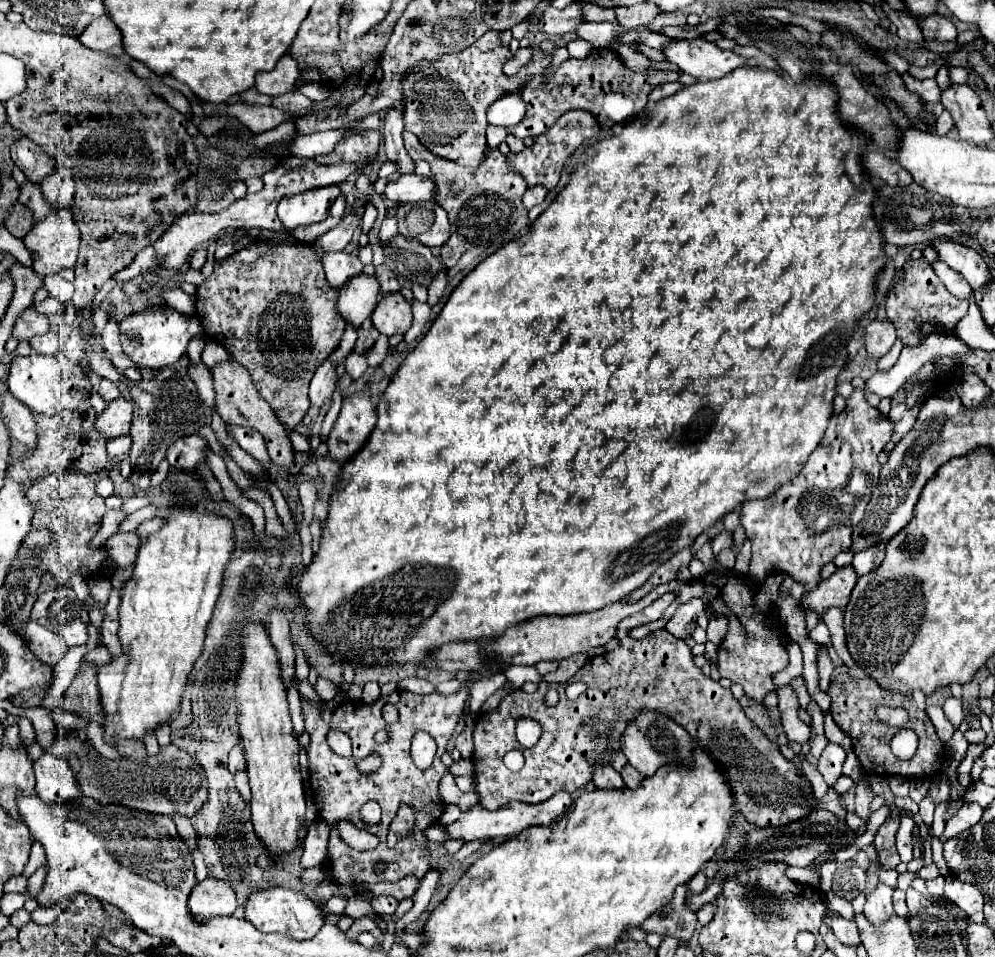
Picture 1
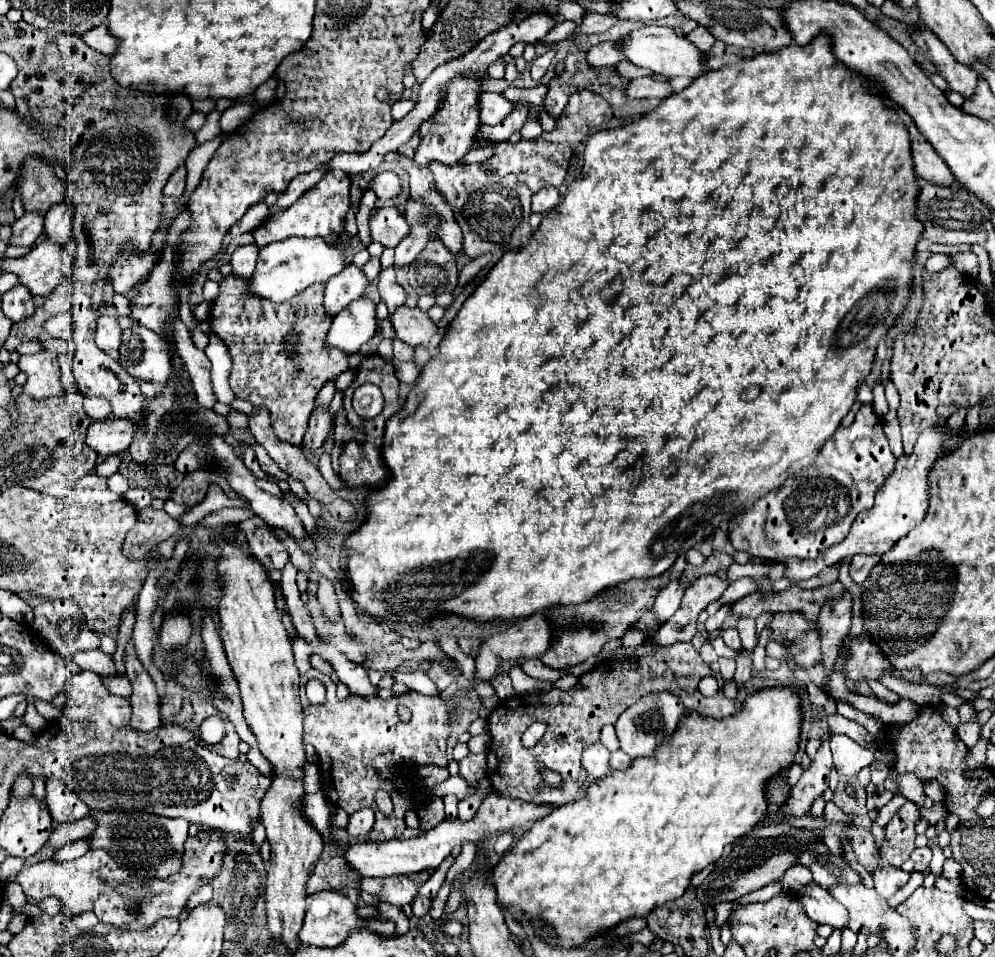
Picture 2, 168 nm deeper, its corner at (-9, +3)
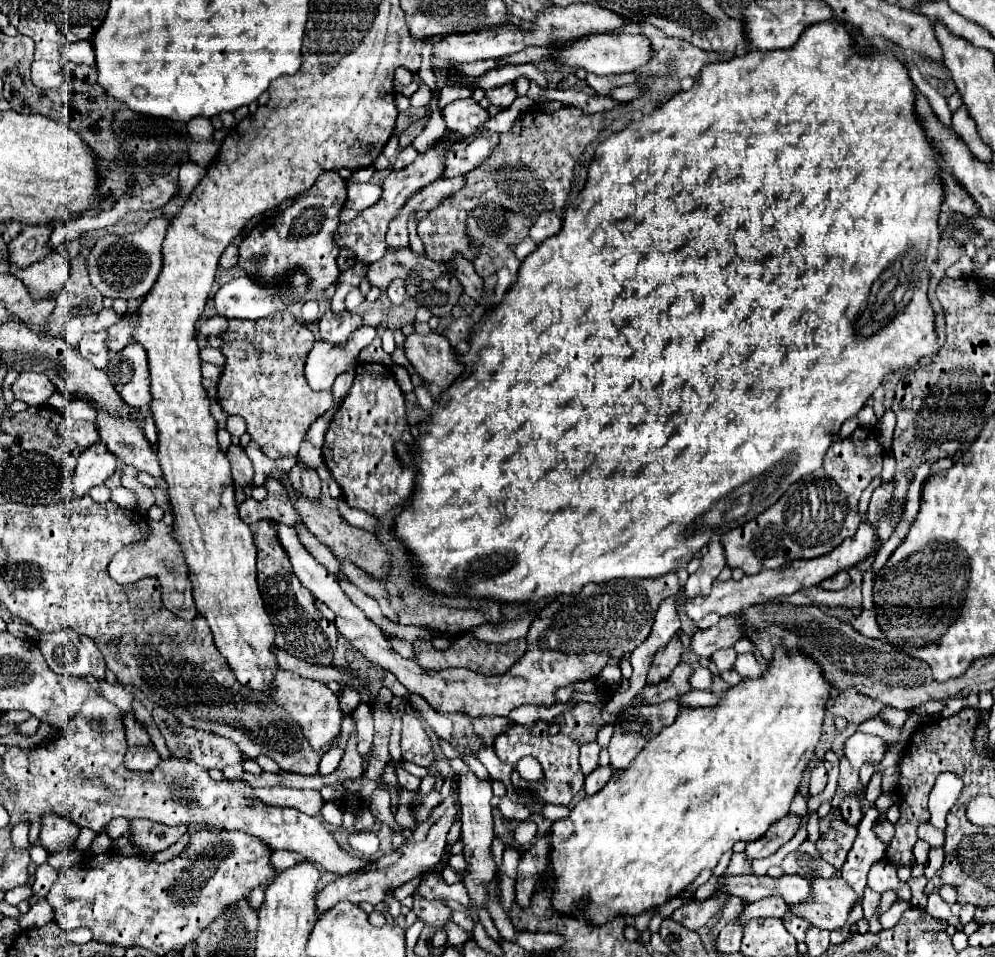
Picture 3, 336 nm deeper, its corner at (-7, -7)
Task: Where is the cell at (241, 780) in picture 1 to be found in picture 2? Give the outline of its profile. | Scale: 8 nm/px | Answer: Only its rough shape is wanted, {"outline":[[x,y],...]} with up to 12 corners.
{"outline":[[259,820],[252,822],[250,835],[260,851],[266,840],[265,828]]}

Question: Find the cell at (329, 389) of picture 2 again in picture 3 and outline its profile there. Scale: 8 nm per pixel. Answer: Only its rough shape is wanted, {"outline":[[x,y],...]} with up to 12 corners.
{"outline":[[304,441],[298,461],[316,471],[322,465],[322,451]]}

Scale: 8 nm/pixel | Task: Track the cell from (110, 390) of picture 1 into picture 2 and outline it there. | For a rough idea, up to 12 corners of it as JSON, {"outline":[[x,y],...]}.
{"outline":[[86,397],[84,409],[92,419],[106,419],[112,403],[104,397]]}

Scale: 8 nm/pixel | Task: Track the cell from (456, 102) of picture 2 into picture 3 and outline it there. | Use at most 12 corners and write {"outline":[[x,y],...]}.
{"outline":[[444,147],[388,173],[382,197],[338,225],[338,247],[360,263],[384,257],[390,221],[438,179]]}

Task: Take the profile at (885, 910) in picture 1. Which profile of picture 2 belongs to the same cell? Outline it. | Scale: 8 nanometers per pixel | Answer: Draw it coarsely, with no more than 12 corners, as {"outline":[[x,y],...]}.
{"outline":[[898,867],[874,873],[876,893],[890,899],[906,885],[910,873]]}

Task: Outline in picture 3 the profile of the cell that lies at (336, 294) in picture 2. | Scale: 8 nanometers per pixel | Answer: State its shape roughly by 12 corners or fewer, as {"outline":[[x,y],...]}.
{"outline":[[350,311],[320,319],[320,335],[342,345],[362,319]]}

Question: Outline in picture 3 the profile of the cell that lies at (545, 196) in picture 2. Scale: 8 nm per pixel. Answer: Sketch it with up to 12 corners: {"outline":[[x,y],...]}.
{"outline":[[542,213],[532,221],[530,239],[540,245],[562,227],[558,213]]}

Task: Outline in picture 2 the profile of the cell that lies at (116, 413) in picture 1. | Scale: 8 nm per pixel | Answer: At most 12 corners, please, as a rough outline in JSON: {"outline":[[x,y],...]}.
{"outline":[[122,417],[94,421],[86,443],[102,457],[124,453],[134,421]]}

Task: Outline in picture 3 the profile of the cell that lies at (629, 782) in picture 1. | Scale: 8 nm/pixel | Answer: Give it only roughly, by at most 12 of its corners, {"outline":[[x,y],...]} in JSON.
{"outline":[[598,767],[586,777],[586,795],[598,793],[612,777],[610,767]]}

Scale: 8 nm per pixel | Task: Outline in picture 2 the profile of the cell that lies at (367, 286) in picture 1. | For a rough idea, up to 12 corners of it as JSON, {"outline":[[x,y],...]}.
{"outline":[[368,297],[342,309],[328,345],[358,353],[376,333],[376,303]]}

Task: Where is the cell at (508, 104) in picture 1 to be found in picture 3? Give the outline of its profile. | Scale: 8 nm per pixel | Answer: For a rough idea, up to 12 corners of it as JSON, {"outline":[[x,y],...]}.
{"outline":[[456,99],[442,109],[448,129],[472,135],[488,119],[478,101]]}

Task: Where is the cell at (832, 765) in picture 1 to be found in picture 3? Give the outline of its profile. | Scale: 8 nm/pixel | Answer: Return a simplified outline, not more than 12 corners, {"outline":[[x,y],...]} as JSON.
{"outline":[[854,733],[844,755],[854,769],[866,761],[882,761],[886,741]]}

